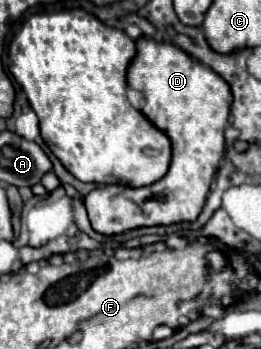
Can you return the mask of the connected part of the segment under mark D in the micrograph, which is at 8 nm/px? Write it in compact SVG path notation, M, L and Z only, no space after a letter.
M138 38L136 58L128 68L128 86L144 94L142 114L170 138L172 162L168 174L146 188L98 186L84 196L88 220L102 236L116 236L144 226L194 222L226 152L224 132L230 126L232 92L212 68L202 66L174 44Z

